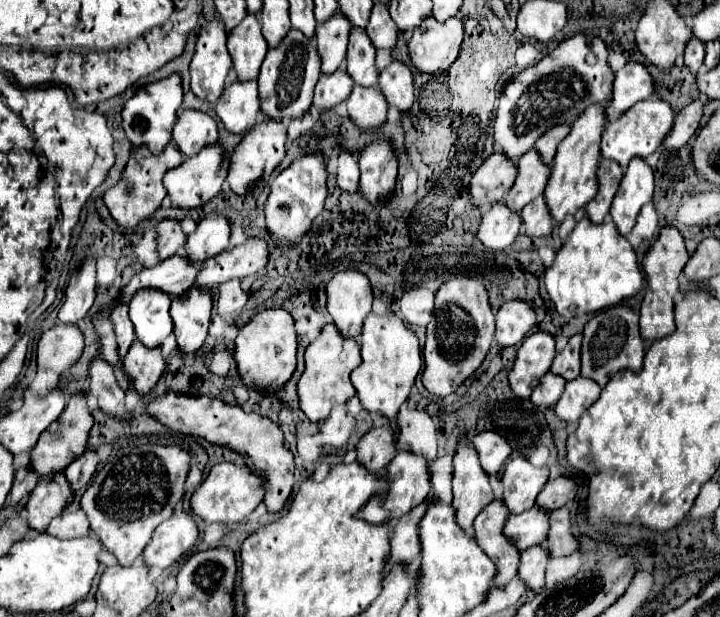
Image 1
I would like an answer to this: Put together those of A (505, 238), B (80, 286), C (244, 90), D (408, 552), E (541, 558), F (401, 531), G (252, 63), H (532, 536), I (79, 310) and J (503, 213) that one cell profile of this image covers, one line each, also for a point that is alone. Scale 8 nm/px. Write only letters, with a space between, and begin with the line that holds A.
A J
B I
C
D F
E
G
H

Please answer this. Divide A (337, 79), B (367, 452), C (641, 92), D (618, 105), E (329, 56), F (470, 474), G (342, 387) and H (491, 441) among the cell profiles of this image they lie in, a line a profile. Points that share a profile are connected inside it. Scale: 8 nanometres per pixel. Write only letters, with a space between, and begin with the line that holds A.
A
B
C D
E
F
G
H

